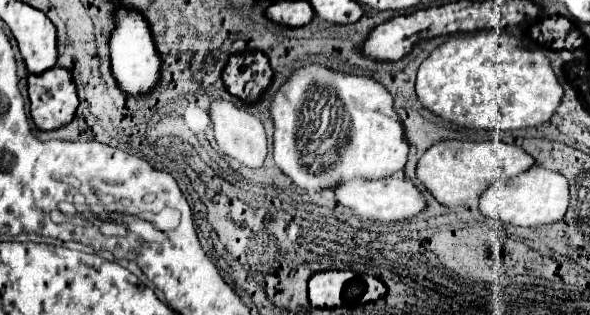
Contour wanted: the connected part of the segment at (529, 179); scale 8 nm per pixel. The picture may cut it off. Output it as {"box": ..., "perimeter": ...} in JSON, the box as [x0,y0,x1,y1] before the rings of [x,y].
{"box":[478,167,568,227],"perimeter":[[[530,167],[528,171],[504,181],[504,183],[492,183],[478,199],[480,213],[512,223],[522,227],[538,227],[546,223],[560,221],[568,209],[568,181],[564,175],[542,169],[542,167]]]}

